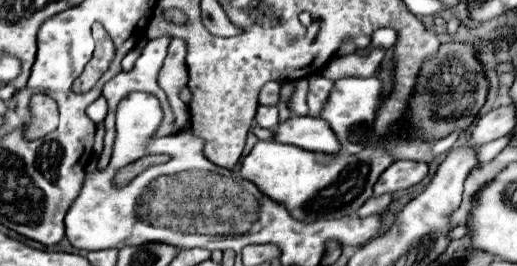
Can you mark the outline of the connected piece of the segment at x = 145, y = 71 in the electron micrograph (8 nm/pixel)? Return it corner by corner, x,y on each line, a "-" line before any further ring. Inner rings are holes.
163,36
163,38
157,38
157,40
151,40
147,46
145,46
145,50
143,50
143,54
139,56
139,60
135,62
135,66
133,66
133,70
129,70
129,72
121,72
115,80
111,80
111,82
107,82
105,84
105,88
103,88
103,96
105,96
105,100
107,100
108,104
108,113
105,118
105,148
103,148
103,152
101,152
101,158
99,158
99,162
97,162
97,168
99,170
105,170
107,168
107,164
109,164
109,160
111,160
111,146
113,146
113,140
116,136
115,129
115,119
116,119
116,109
119,102
129,94
129,92
151,92
151,94
155,94
157,98
159,98
159,102
161,102
161,106
163,106
164,116
162,122
155,132
155,136
169,136
175,132
175,118
173,118
173,112
169,110
169,102
167,102
167,96
165,96
165,92
159,88
159,84
157,84
157,74
159,74
159,70
161,70
161,66
163,66
163,60
165,60
165,56
167,56
167,46
169,46
169,42
171,42
171,38
167,38
167,36

